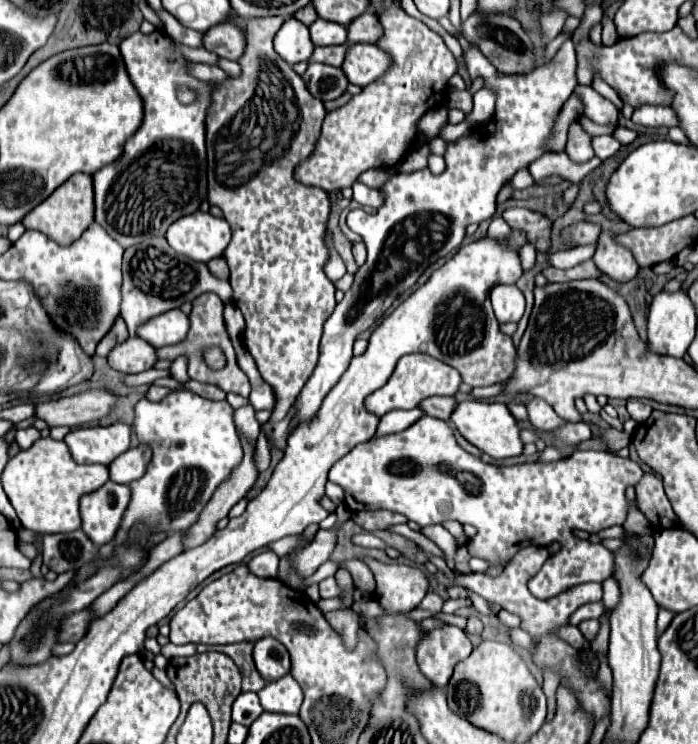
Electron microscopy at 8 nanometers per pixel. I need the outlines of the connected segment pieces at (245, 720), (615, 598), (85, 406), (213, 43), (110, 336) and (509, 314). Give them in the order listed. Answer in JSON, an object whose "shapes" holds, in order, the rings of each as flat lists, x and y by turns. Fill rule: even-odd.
{"shapes":[[[241,692,233,702,233,722,239,722,243,726,251,726,261,716,261,712,263,708,259,704,259,698,253,692]],[[613,578,605,580,603,590,605,590,605,608,613,610,617,606,617,602,619,602,619,586,617,586,617,582]],[[89,390,69,398,47,400,37,404,35,418,45,420,49,428,53,426,73,428,73,426,83,426,103,418,105,414,109,414,115,402,117,402,117,396,105,390]],[[217,24,203,34,203,48,221,58,237,60,245,50,245,34,235,24]],[[117,318,115,324,113,324,113,328,111,328,111,330,103,336,103,340,97,344,97,346,99,346,99,356,105,358,105,356,111,352,111,348,113,348,115,344,121,344,127,336,129,336,129,334,127,334,125,322,123,322,121,318]],[[495,286,491,302,499,324,519,322,525,312,525,298,517,286]]]}

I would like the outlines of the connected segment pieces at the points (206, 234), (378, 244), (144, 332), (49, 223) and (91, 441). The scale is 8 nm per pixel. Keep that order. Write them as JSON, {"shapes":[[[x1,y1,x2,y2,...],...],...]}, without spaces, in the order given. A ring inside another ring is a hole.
{"shapes":[[[193,212,173,222,167,230,167,242,175,252,197,262,209,262,221,256,231,240,231,228,225,218,209,212]],[[571,38,561,44,549,64,537,66,525,76,499,74,473,44,463,54,463,60,471,78,483,76,487,82,485,88,497,90,495,114,489,124,475,126,471,136,449,144,445,154,447,168,443,174,433,176,429,170,395,174,381,188,385,206,381,206,375,216,365,212,347,216,347,226,357,232,367,246,367,260,355,272,355,282,325,322,317,368,297,396,297,422,311,420,327,392,339,382,353,358,351,350,355,338,363,330,371,328,373,322,381,318,393,304,393,300,419,280,419,276,435,258,447,256,451,250,459,248,469,224,479,224,495,214,497,194,505,178,511,178,519,168,531,164,545,152,545,140,551,136,555,118,577,86,577,60],[537,120,543,120,543,124],[461,148,469,150,461,154]],[[179,308,155,316,155,320,147,320,145,324,141,324,141,328,137,328,137,336,155,348,177,344,187,336,187,332,189,318]],[[75,174,73,178,69,178,65,184,61,184,61,188,57,188,53,192,53,196,49,196,49,200,43,200,37,208,33,208,33,212,29,212,23,220,23,226,27,230,39,230,45,236,49,236,51,240,55,240,61,246,69,246,71,242,75,242,93,222,93,180,89,174]],[[115,422,111,426,75,428,65,436,71,458,79,464,111,464,119,454,129,450,131,426]]]}

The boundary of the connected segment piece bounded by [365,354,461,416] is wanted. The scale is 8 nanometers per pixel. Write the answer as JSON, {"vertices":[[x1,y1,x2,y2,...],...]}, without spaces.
{"vertices":[[407,354,397,362,387,384,367,396,365,406,369,412,373,412,377,416,383,416,385,412,395,410,395,408,411,410,411,408,417,408,419,402,429,396,455,396,459,390,459,384,461,384,461,376,455,368,451,368,451,366,443,364,441,360,435,360,427,354]]}

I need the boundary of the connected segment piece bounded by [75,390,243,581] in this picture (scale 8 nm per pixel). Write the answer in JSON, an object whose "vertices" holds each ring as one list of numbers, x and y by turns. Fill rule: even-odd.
{"vertices":[[189,390,171,392,159,402,149,402,149,400,141,398,135,406,133,430,137,434,137,440,141,444,147,444,153,450,151,464,147,464,147,472,143,474,143,478,129,484,131,502,129,502,129,508,125,510,125,520,121,520,121,532,117,532,111,542,99,548,99,552,95,559,91,560,91,564,85,564,85,566,81,566,81,570,77,570,75,575,77,581,85,580,93,575,97,571,97,564,101,562,101,559,109,558,113,554,115,546,127,542,130,529,138,522,145,523,154,532,179,532,179,530,189,528,189,524,193,524,193,520,197,520,197,516,201,514,205,504,211,500,211,496,219,488,219,484,231,476,231,470,237,464,241,464,243,448,241,448,241,440,239,440,235,424,233,424,233,408,229,406,227,400,213,402,213,400,201,398]]}

